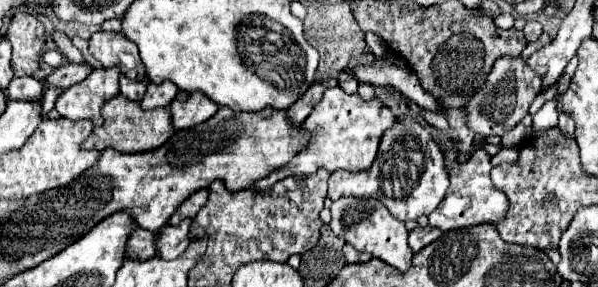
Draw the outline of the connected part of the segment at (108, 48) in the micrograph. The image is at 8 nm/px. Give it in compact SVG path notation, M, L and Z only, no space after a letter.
M95 32L89 40L89 52L103 68L119 66L127 78L143 78L145 68L139 58L137 44L121 32Z

